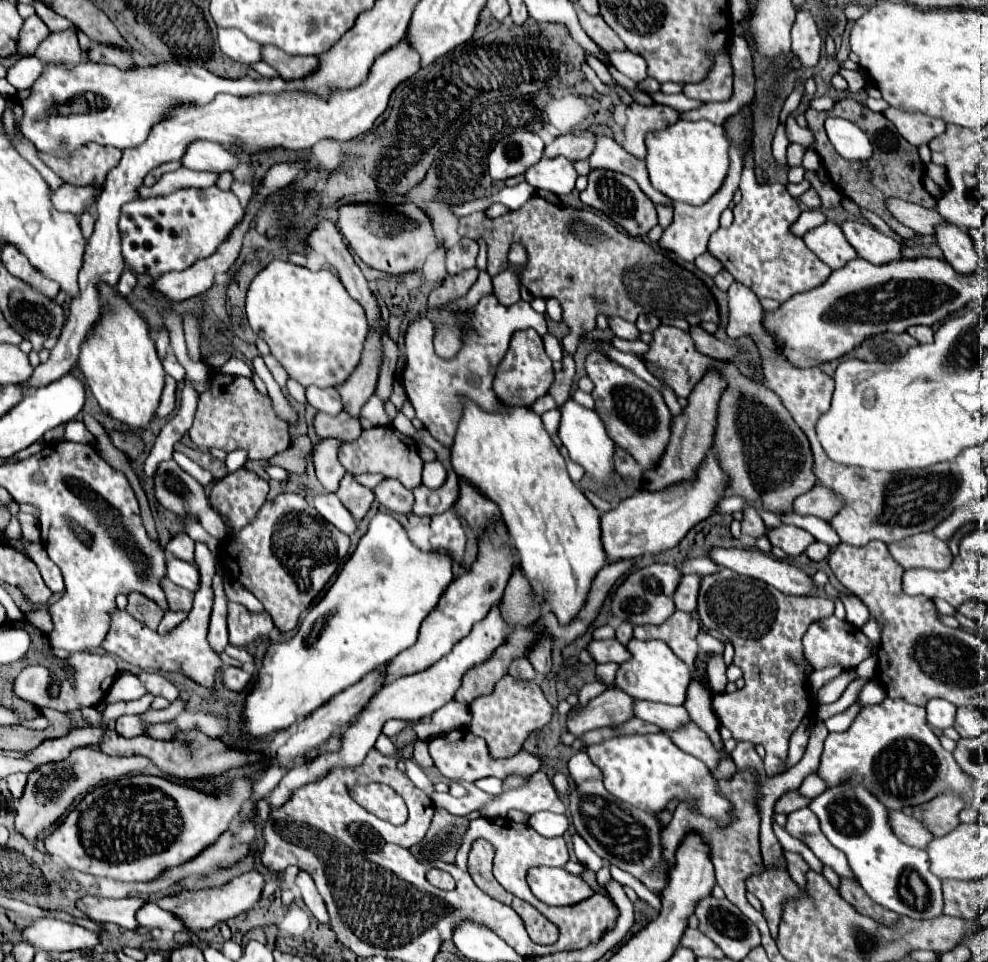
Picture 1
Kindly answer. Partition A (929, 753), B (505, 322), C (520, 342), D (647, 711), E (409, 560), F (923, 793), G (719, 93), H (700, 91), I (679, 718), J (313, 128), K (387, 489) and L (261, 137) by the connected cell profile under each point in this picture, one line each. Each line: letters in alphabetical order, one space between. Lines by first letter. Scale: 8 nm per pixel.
A F
B
C
D I
E
G H
J L
K

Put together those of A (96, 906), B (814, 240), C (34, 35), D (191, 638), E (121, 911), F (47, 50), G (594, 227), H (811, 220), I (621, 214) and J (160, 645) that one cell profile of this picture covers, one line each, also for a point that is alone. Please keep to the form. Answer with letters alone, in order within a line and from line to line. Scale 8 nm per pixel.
A E
B
C
D J
F
G
H
I

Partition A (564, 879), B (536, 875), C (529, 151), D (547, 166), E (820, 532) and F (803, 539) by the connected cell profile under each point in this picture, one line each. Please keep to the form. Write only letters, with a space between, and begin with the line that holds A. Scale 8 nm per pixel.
A B
C
D
E
F

